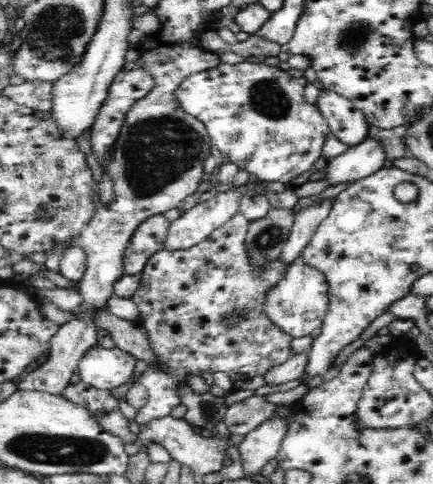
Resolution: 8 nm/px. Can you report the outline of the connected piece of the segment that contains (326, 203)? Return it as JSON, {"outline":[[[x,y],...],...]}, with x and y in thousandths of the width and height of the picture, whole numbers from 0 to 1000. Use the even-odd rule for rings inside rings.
{"outline":[[[746,411],[741,419],[714,424],[686,440],[681,459],[672,469],[672,481],[658,498],[644,531],[661,545],[661,552],[670,552],[681,533],[697,527],[700,514],[721,492],[737,461],[762,444],[769,415],[771,411]]]}

